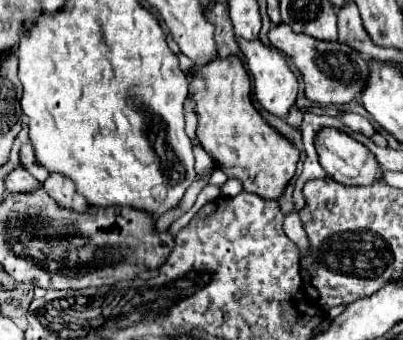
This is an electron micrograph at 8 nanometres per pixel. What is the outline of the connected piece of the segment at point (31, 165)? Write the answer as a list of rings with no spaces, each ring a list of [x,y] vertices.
[[[27,142],[23,148],[21,148],[21,166],[29,172],[29,174],[33,174],[39,182],[45,182],[47,180],[47,176],[49,176],[49,172],[35,160],[35,150],[33,150],[33,144],[31,142]]]

